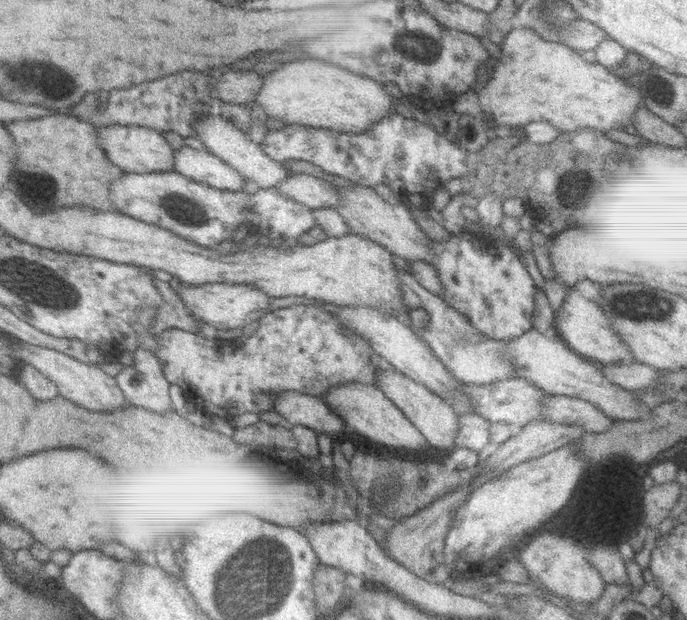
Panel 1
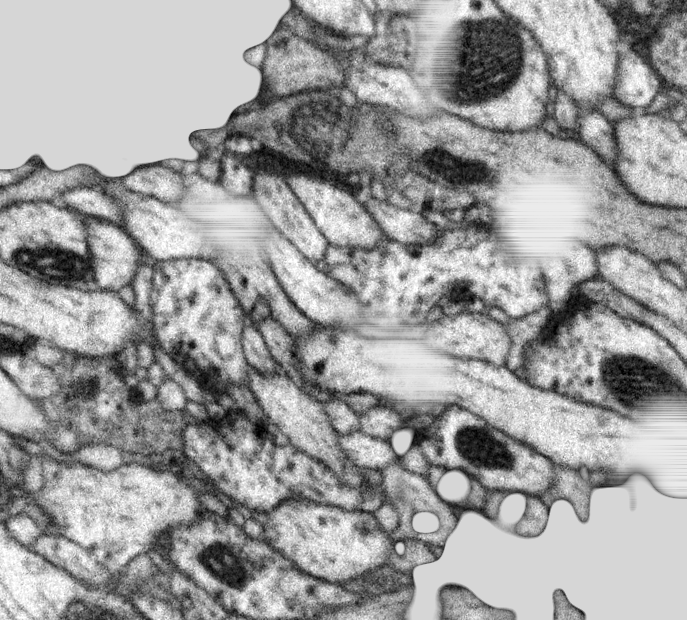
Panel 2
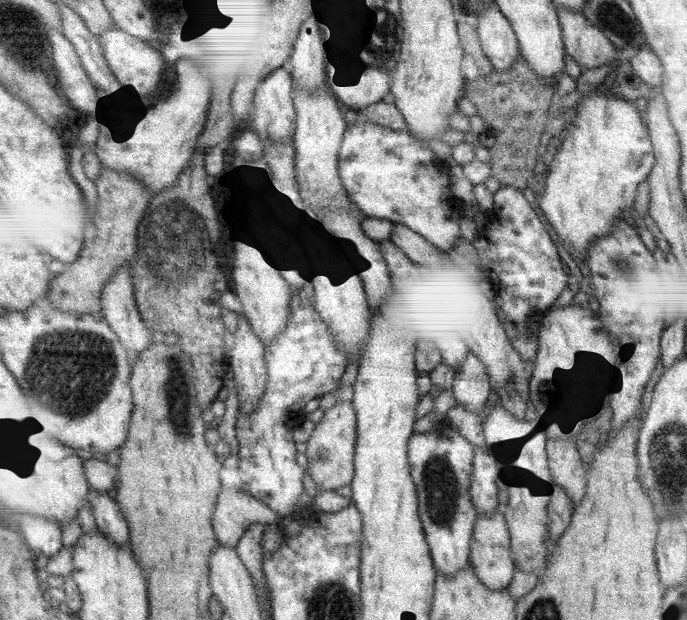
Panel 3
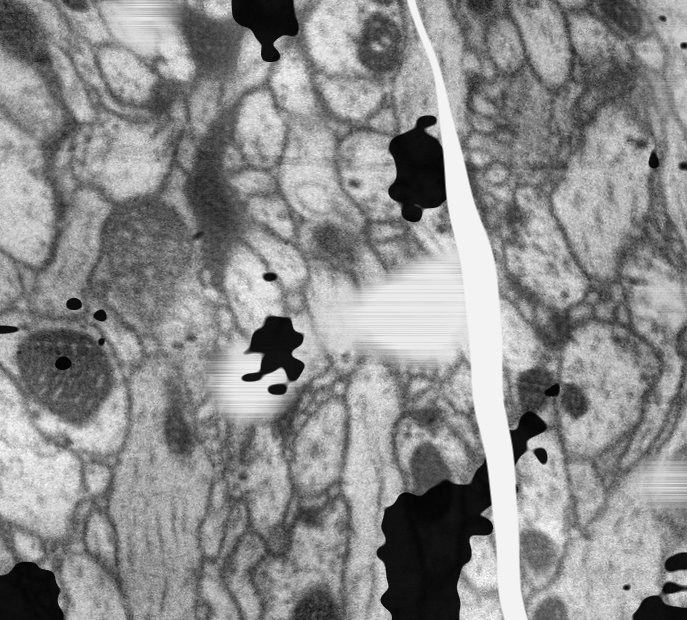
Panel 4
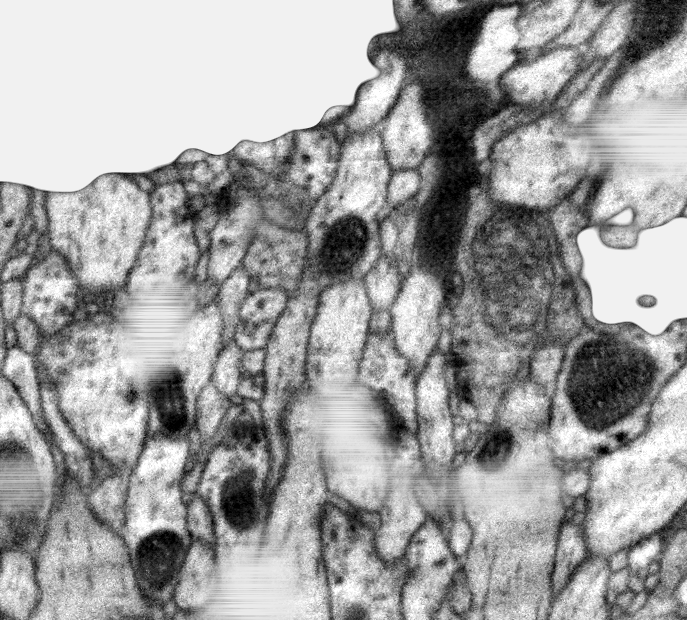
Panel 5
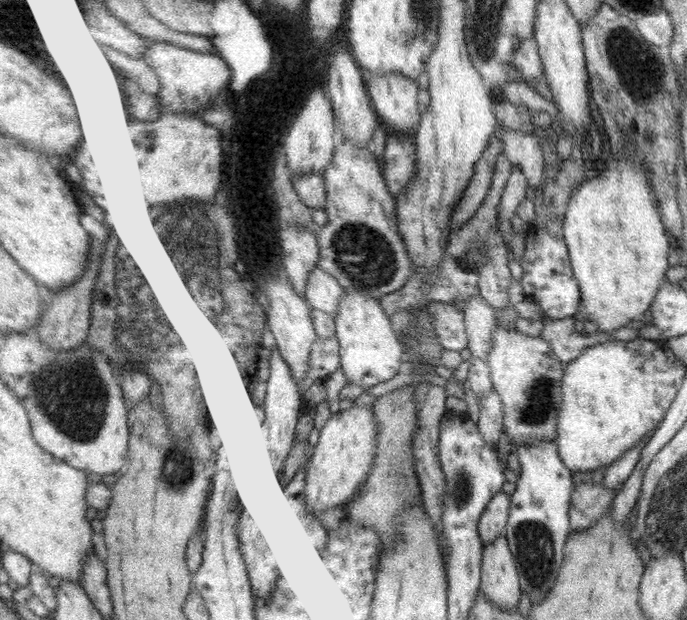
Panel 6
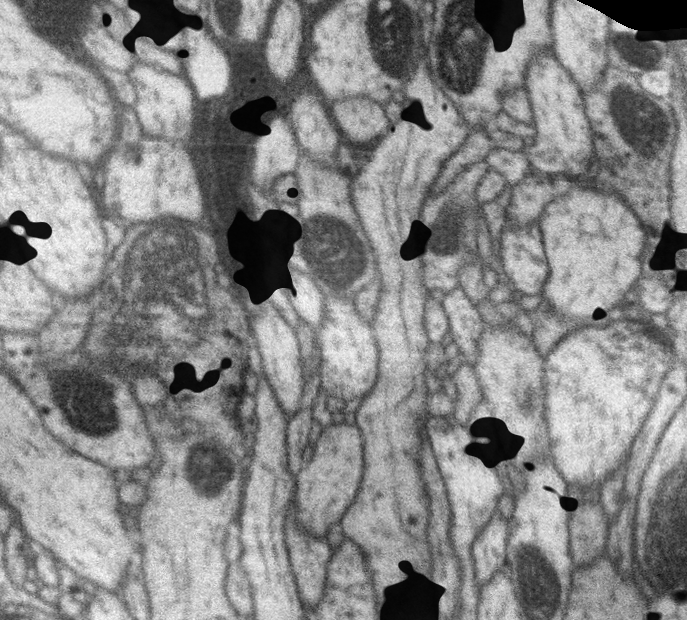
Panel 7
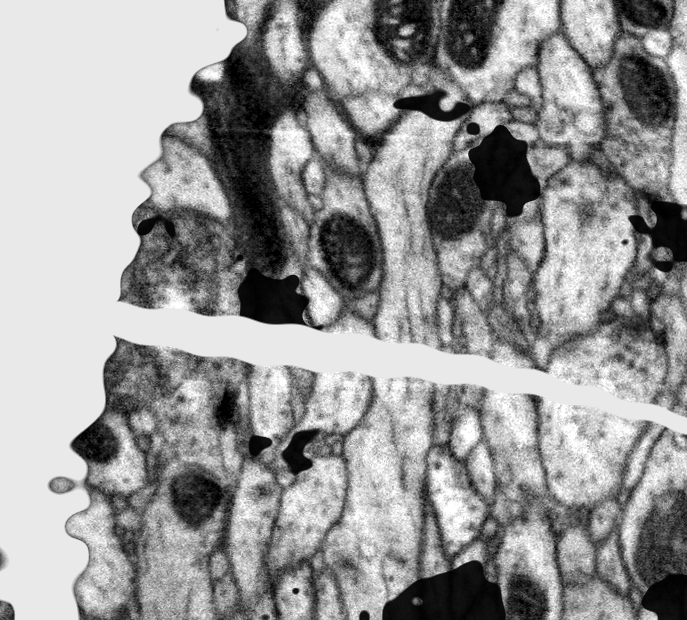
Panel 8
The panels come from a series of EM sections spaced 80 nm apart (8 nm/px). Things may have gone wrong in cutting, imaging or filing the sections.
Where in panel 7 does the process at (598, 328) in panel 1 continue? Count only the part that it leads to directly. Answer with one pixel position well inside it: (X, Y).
(363, 121)

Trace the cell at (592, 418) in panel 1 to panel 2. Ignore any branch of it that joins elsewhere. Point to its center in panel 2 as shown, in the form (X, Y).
(161, 184)

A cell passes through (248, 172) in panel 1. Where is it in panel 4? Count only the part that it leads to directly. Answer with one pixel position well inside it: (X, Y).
(539, 522)

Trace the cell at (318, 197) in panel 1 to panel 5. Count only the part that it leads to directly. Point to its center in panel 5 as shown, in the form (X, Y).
(212, 406)

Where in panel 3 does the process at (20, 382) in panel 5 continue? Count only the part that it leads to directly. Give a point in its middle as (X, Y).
(672, 345)

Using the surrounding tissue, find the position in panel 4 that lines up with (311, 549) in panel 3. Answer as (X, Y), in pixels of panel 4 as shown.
(295, 550)

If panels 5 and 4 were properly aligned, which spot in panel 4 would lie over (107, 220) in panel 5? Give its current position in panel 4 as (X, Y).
(594, 219)

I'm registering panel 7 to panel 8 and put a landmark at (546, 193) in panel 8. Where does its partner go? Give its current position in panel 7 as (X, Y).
(545, 219)

